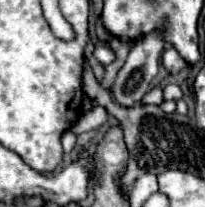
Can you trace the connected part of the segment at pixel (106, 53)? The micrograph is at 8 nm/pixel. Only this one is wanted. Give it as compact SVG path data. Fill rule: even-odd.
M108 44L107 47L106 45L96 47L94 56L98 57L98 61L103 64L110 64L115 59L115 54Z

